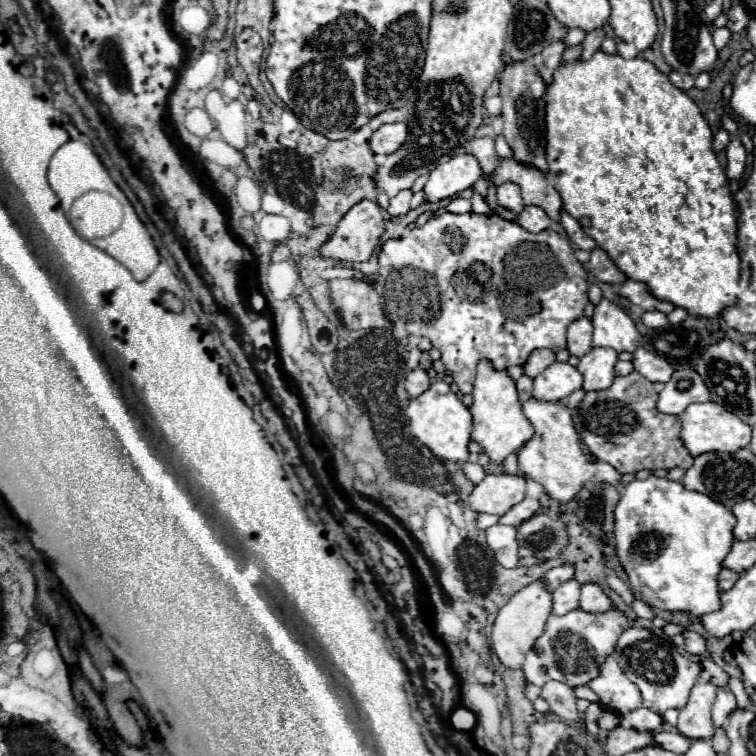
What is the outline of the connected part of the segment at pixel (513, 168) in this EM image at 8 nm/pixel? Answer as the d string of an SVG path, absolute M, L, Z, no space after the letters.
M502 158L498 164L498 170L494 170L490 178L481 176L480 180L474 184L474 190L485 200L490 184L500 186L504 182L516 182L522 188L524 204L540 206L554 222L560 222L560 210L562 210L560 196L542 170L530 164L518 162L516 158Z

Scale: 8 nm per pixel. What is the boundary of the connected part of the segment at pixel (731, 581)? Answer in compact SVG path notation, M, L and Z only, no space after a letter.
M724 568L724 570L720 572L720 576L718 576L718 580L720 580L720 590L730 590L730 588L736 584L738 578L740 578L738 572Z

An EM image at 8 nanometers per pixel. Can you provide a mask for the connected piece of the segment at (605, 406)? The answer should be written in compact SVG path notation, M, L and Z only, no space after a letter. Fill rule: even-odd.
M632 372L628 376L616 376L612 386L606 390L598 392L586 392L584 400L580 402L580 416L582 416L582 434L580 438L584 440L586 448L590 454L610 466L614 466L620 474L628 472L638 472L638 470L662 470L662 468L684 468L688 470L694 462L690 452L686 450L682 442L682 418L680 416L666 416L660 414L656 408L658 394L654 392L652 384L642 378L642 374Z

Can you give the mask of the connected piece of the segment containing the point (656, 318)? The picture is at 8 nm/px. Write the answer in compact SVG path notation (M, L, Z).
M654 310L654 312L644 312L642 322L644 322L648 328L664 328L664 326L670 324L668 316L666 316L664 312L656 312L656 310Z

